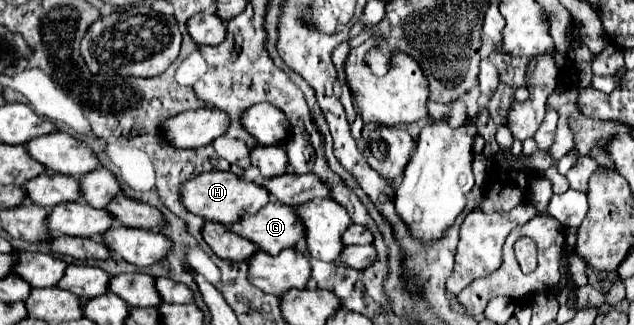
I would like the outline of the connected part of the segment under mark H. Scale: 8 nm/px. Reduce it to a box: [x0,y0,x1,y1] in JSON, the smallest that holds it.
[180,172,270,226]

